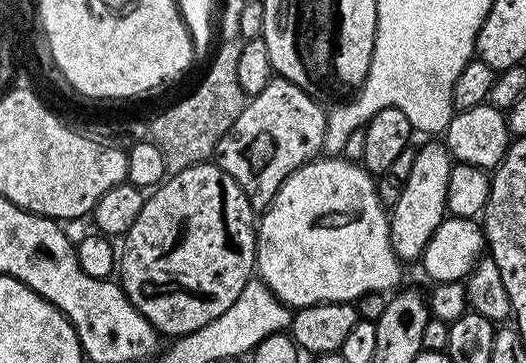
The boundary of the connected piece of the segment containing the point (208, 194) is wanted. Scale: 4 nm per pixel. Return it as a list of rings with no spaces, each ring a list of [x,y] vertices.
[[[206,162],[193,165],[181,173],[170,175],[168,179],[158,184],[146,195],[143,210],[139,210],[139,218],[135,218],[135,226],[131,226],[131,230],[125,233],[123,243],[125,245],[122,248],[120,245],[119,248],[119,283],[129,301],[135,306],[135,310],[139,310],[139,314],[143,314],[143,318],[147,318],[147,322],[151,322],[151,326],[157,329],[162,337],[186,336],[195,330],[203,330],[203,326],[207,326],[207,322],[215,322],[215,318],[219,318],[219,314],[227,314],[227,309],[233,305],[235,298],[239,298],[239,294],[243,294],[243,286],[247,286],[247,282],[254,279],[257,267],[255,209],[251,206],[247,194],[243,194],[239,182],[235,182],[235,178],[231,178],[231,174],[218,168],[216,163]]]

